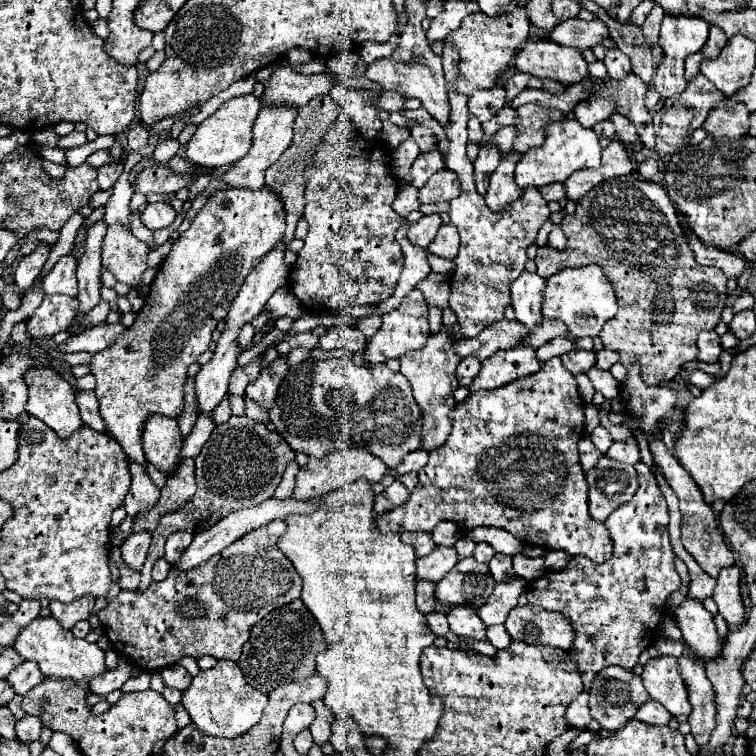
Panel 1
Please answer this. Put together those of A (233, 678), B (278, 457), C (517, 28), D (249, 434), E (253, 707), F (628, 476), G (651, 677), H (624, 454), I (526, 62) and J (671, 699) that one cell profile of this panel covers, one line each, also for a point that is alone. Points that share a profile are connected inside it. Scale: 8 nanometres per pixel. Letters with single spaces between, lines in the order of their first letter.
A E
B D
C
F
G J
H
I

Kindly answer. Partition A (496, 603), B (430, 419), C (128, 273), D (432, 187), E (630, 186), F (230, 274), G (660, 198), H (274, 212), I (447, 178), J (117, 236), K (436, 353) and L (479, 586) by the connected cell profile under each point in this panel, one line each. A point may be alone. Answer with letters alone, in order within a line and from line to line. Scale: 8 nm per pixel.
A
B K
C J
D I
E G
F H
L

